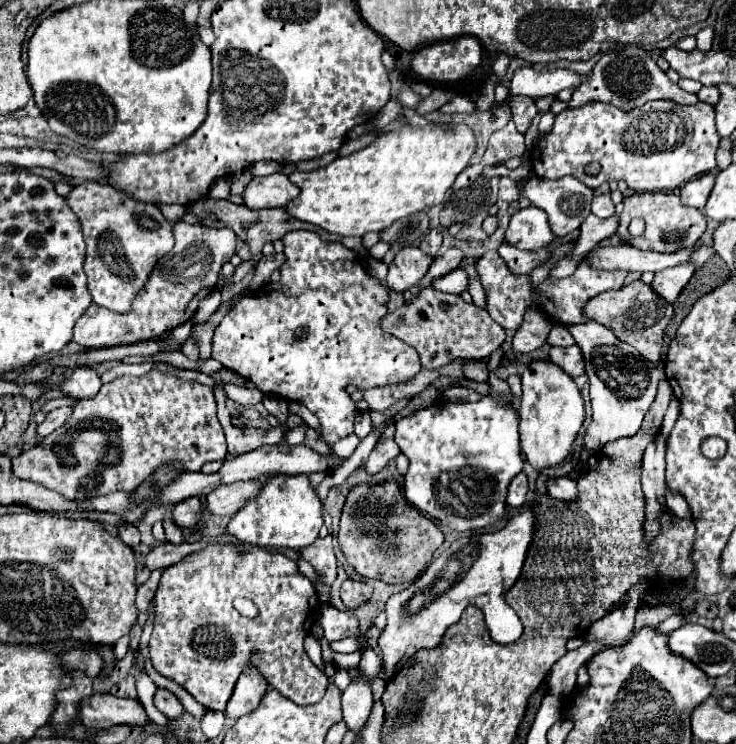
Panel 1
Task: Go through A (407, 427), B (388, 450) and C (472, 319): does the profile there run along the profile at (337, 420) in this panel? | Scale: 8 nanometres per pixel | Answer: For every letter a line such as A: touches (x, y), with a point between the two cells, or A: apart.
A: apart
B: apart
C: touches (401, 339)

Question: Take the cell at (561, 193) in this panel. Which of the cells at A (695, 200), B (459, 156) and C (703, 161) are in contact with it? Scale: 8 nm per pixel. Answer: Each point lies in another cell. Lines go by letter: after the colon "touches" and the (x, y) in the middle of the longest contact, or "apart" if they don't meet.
A: apart
B: apart
C: touches (563, 177)

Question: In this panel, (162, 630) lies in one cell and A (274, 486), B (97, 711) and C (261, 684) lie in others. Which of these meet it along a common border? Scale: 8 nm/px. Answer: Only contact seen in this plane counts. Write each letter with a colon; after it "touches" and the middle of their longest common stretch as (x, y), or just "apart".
A: touches (253, 544)
B: apart
C: touches (238, 678)

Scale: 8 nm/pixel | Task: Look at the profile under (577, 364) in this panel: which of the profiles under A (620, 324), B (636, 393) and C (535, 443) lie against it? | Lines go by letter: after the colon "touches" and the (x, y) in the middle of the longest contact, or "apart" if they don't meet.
A: apart
B: touches (582, 355)
C: touches (560, 368)

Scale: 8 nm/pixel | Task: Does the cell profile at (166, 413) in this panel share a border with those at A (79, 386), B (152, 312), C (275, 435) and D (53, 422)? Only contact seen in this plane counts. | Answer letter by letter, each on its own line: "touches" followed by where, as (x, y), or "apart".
A: touches (93, 395)
B: apart
C: touches (219, 421)
D: touches (59, 427)

